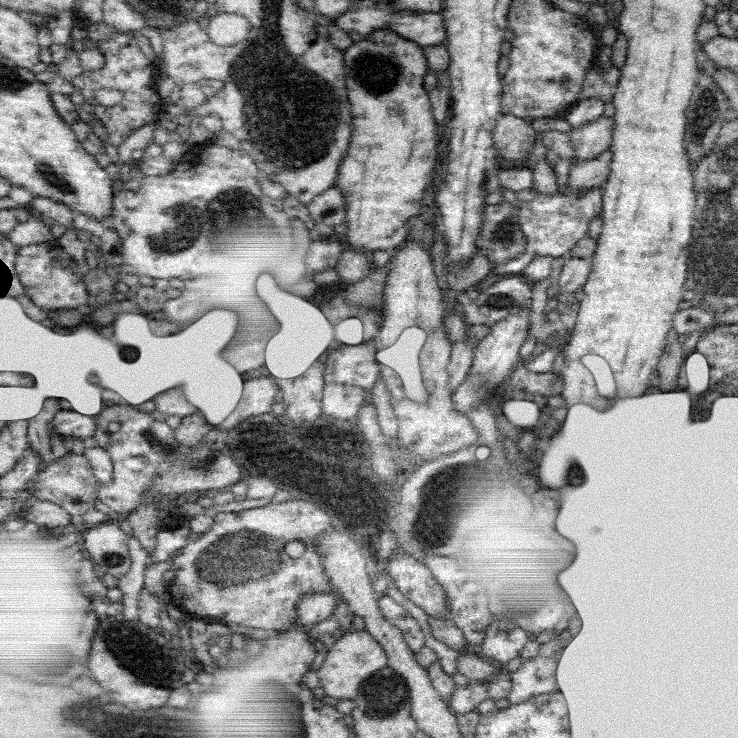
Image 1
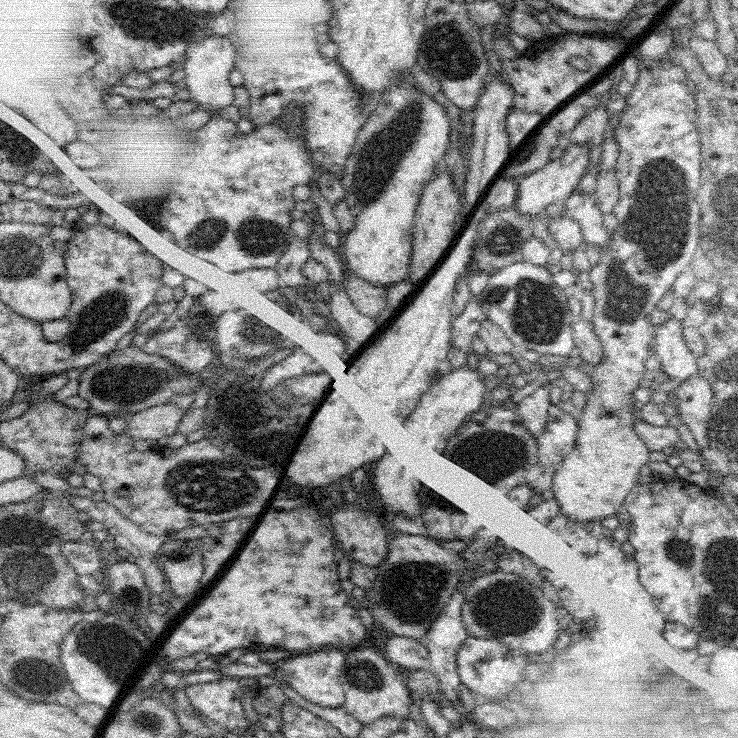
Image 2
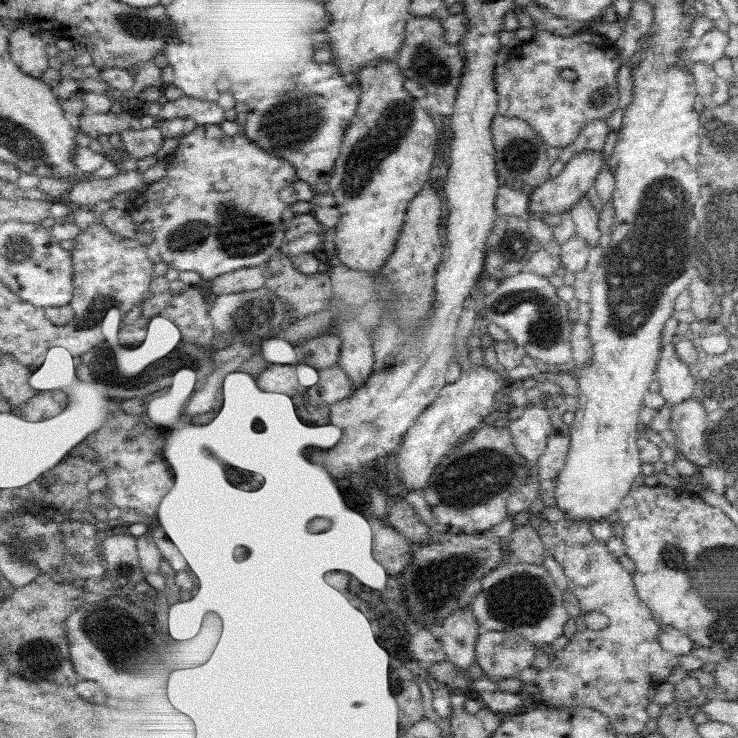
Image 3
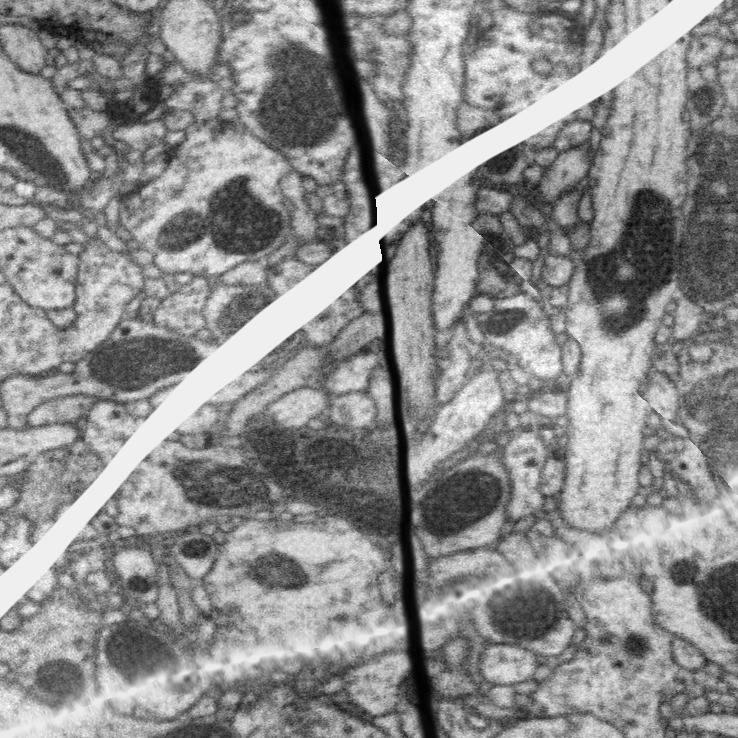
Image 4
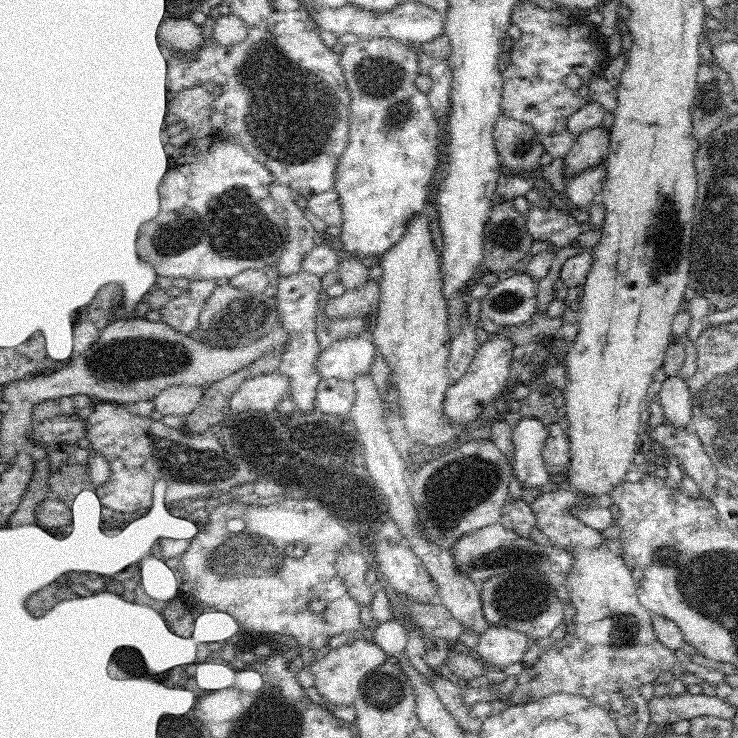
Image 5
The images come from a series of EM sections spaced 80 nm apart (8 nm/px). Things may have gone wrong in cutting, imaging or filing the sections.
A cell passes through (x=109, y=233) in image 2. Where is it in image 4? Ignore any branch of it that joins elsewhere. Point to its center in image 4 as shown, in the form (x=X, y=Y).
(x=9, y=338)

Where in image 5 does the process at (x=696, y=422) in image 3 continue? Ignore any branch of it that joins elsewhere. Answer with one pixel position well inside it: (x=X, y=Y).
(x=683, y=443)

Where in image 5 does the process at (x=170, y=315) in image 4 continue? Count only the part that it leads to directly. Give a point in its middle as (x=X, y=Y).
(x=184, y=313)

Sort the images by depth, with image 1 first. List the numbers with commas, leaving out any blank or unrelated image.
1, 5, 4, 3, 2

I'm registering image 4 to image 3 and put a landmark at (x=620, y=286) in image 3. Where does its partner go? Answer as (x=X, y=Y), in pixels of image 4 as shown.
(x=603, y=295)

